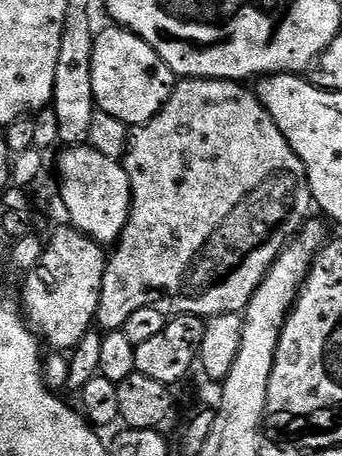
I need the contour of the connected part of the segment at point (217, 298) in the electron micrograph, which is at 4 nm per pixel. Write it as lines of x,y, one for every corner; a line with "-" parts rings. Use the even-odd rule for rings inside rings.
189,78
180,81
161,112
157,112
157,116
153,116
153,120
143,126
134,127
125,155
131,185
131,215
107,260
105,280
101,284
101,304
95,317
100,331
122,330
129,316
137,312
137,308
150,306
171,306
172,315
198,314
204,320
215,318
219,314
242,314
259,285
263,283
263,278
271,271
272,264
279,259
279,253
299,233
303,223
308,221
310,214
307,213
313,210
313,199
307,183
307,170
301,164
297,152
289,148
289,140
281,136
281,128
277,128
273,116
269,116
269,112
259,103
254,93
243,86
246,85
221,78

